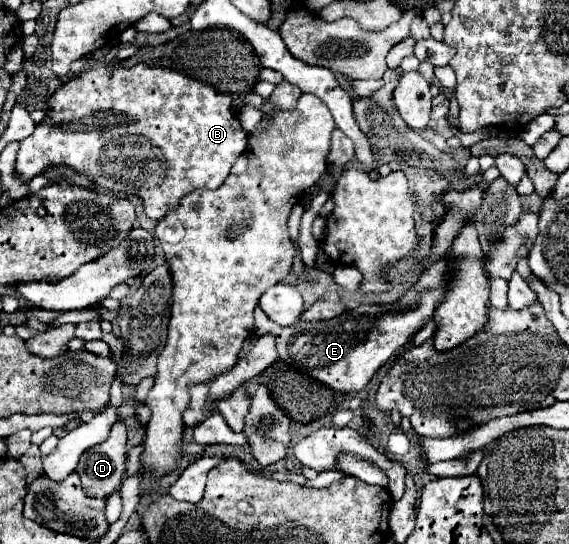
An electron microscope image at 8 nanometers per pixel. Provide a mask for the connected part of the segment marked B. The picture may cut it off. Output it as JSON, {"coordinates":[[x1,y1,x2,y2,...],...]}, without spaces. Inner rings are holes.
{"coordinates":[[100,64,90,70,82,70,78,76,74,76,70,82,62,84,48,100,48,114,46,118,36,124,36,130,20,142,18,160,16,160,16,172,22,180,30,180,38,174,44,174,50,166,68,166,76,174,84,174,94,186,110,190,110,192,122,192,122,194,134,194,144,200,144,212,150,218,160,220,170,208,176,208,180,204,180,198,186,194,198,190,198,188,218,188,224,178,230,174,232,164,236,162,236,156,246,150,246,132,240,126,240,120,234,112,232,98,224,96,224,92,216,92,210,84,200,84,200,80,192,80,192,76,184,76,184,72,172,72,172,68,152,68,150,64,136,64,132,68,124,68,120,64]]}

